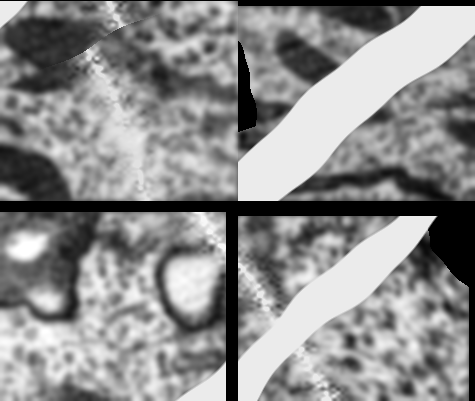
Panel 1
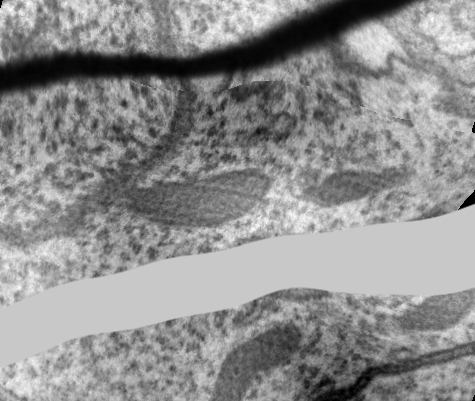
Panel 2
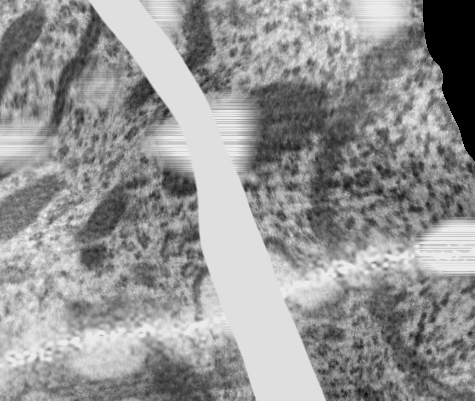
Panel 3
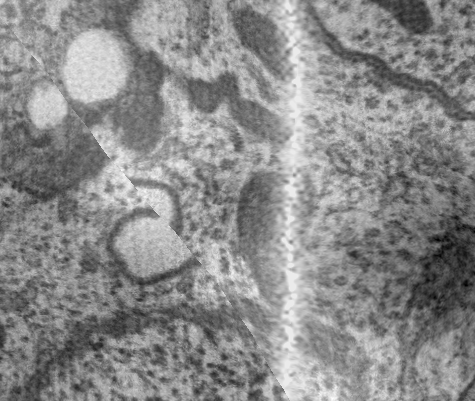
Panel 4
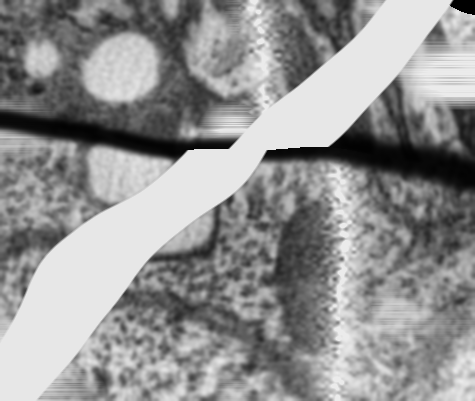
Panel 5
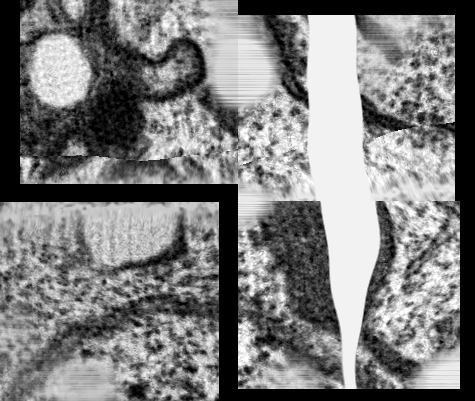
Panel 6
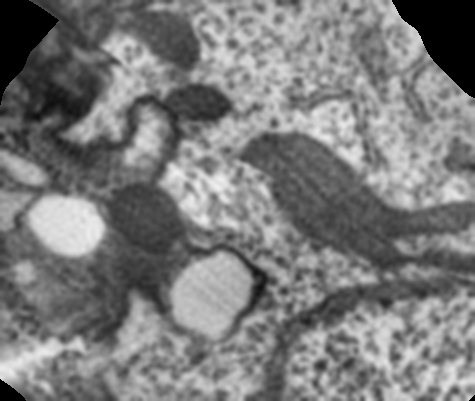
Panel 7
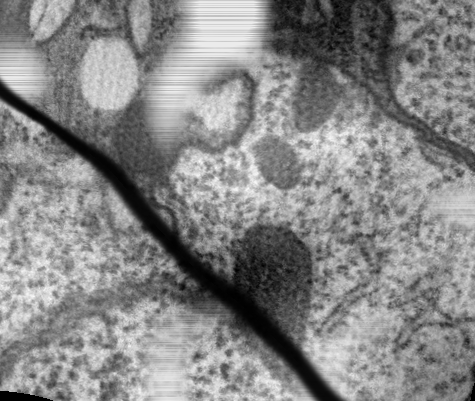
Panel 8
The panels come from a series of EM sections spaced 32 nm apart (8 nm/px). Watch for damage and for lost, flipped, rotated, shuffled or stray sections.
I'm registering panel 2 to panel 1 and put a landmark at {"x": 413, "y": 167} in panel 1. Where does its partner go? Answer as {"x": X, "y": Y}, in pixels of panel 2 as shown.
{"x": 354, "y": 371}

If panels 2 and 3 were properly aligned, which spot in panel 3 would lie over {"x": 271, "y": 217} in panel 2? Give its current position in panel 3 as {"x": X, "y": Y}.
{"x": 144, "y": 162}

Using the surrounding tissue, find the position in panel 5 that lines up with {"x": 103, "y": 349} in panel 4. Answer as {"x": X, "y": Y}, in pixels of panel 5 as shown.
{"x": 23, "y": 253}

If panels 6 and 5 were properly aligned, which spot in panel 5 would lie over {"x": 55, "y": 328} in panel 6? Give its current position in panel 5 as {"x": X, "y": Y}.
{"x": 12, "y": 235}

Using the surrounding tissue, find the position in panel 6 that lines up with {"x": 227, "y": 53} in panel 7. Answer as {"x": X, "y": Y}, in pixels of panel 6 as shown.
{"x": 250, "y": 129}

